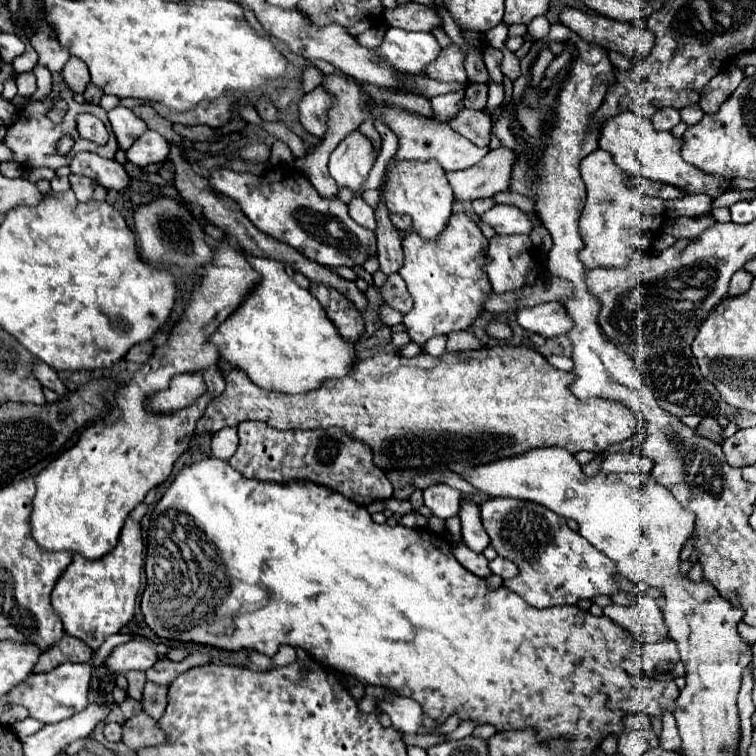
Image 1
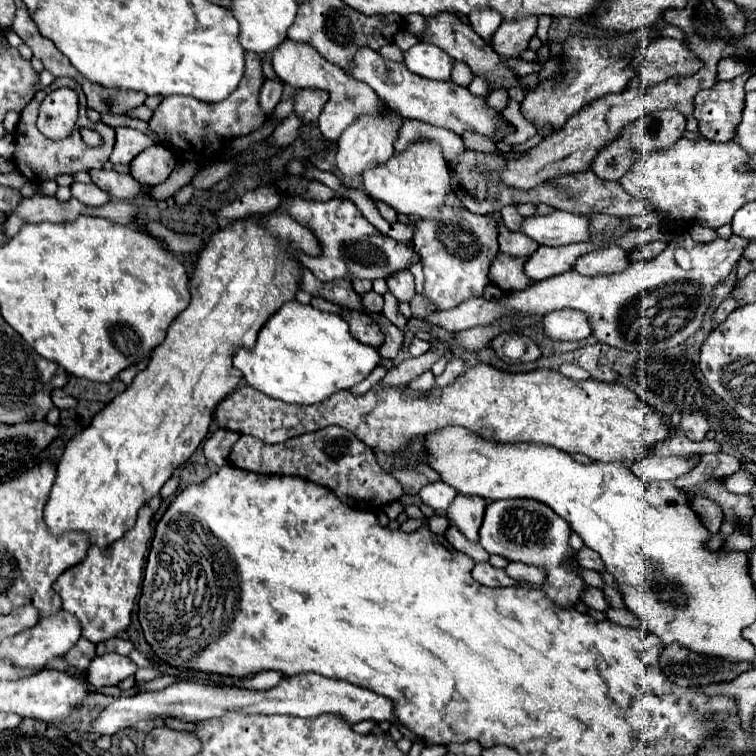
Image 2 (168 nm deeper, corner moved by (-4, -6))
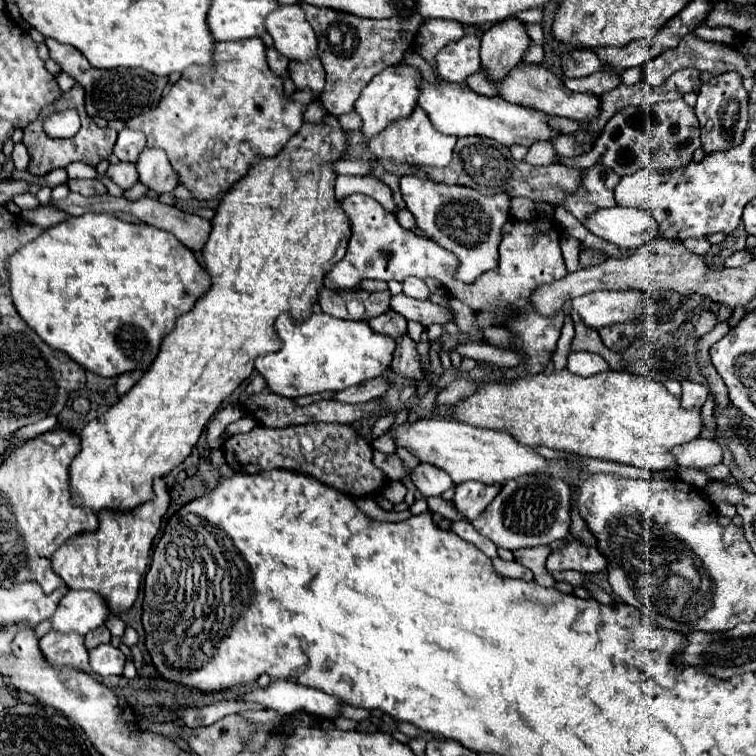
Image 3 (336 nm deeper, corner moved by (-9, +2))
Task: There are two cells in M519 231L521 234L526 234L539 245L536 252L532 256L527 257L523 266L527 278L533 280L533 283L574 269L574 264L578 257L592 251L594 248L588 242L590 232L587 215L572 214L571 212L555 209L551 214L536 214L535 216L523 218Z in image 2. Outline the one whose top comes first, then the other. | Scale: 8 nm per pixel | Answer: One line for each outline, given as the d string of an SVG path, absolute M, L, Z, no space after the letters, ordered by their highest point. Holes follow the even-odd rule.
M555 209L551 214L523 218L519 231L538 245L565 246L588 241L589 218Z
M588 241L557 247L539 245L536 252L527 257L523 269L527 278L536 283L574 269L578 257L593 248Z

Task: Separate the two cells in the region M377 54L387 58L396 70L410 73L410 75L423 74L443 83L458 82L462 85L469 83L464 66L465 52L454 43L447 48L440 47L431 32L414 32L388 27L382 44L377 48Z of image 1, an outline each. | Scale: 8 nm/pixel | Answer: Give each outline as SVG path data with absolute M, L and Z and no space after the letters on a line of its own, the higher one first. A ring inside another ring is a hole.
M388 27L377 54L387 58L396 70L424 75L426 66L443 50L431 32L407 31Z
M452 43L449 47L443 48L438 58L426 66L424 75L443 83L469 83L464 59L465 52L457 44Z

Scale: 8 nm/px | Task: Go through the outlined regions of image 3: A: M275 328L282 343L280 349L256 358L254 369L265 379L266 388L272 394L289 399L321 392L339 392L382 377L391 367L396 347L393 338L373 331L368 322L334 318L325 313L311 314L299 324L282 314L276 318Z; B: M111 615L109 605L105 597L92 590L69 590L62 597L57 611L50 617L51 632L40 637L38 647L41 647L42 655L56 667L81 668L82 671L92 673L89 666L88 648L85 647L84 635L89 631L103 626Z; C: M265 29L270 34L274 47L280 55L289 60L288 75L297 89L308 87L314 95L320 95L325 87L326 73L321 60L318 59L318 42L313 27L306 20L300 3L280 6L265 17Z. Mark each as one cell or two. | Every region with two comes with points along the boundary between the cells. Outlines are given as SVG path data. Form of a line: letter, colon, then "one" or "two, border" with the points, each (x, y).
A: one
B: two, border (52, 629), (63, 632), (76, 631), (83, 635)
C: two, border (316, 58), (302, 61), (289, 61)

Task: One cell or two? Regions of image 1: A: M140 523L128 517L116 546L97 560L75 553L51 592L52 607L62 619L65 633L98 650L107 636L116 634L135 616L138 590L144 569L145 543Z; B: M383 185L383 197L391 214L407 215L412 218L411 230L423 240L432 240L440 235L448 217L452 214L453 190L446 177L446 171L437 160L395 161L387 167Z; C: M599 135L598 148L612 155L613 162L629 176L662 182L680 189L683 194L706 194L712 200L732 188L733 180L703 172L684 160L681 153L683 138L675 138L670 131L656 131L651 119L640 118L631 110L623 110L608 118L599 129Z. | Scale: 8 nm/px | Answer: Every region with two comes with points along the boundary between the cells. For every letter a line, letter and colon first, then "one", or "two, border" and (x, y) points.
A: one
B: one
C: one

